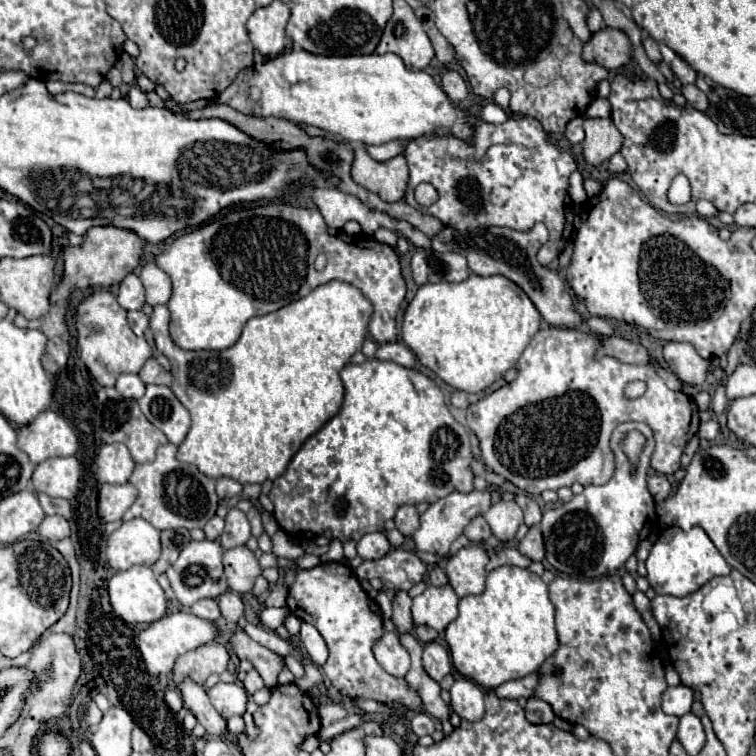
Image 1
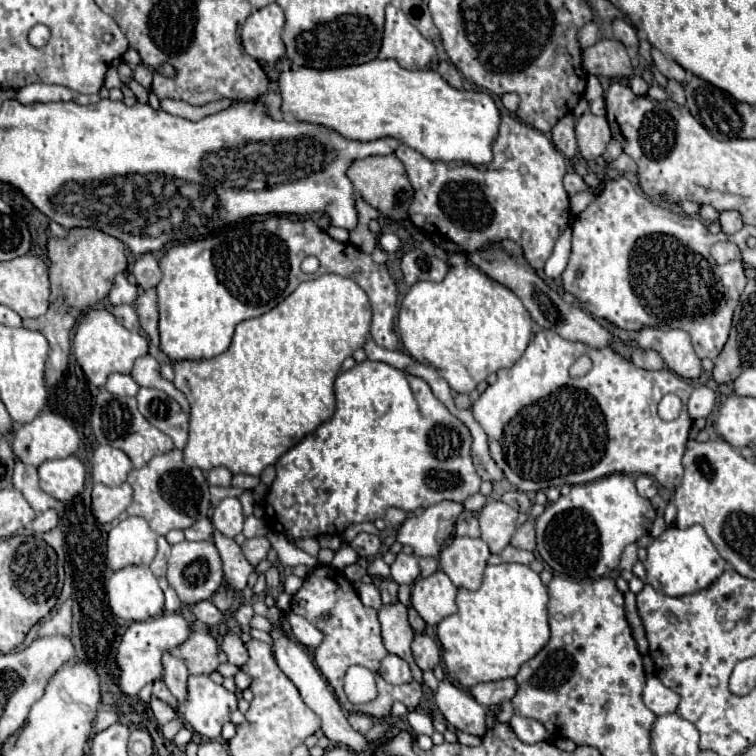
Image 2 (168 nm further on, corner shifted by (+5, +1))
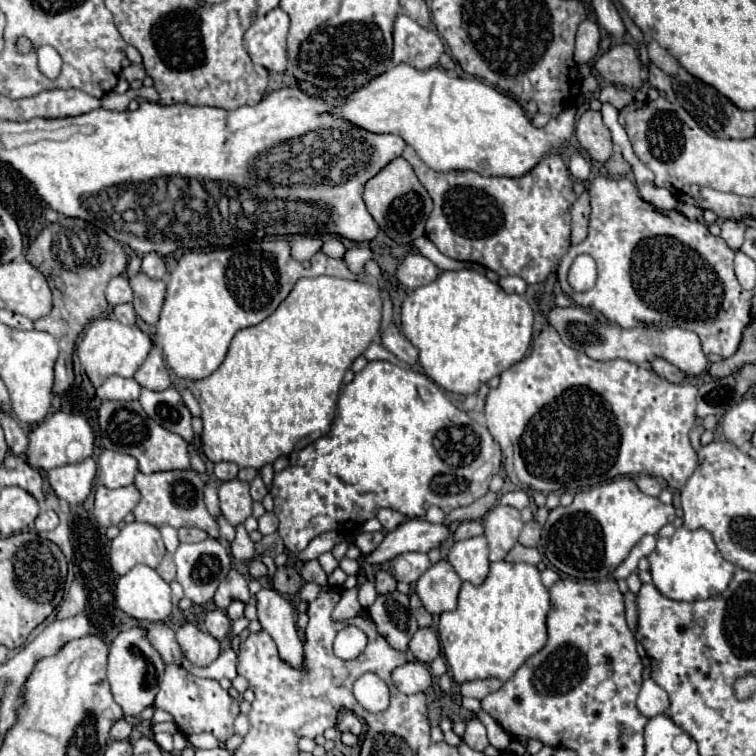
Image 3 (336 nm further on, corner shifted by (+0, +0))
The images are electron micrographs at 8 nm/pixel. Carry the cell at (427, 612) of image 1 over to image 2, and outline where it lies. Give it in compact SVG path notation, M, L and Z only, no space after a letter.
M437 570L435 574L415 582L411 590L411 604L429 626L437 626L445 616L457 612L455 596L457 586L443 570Z

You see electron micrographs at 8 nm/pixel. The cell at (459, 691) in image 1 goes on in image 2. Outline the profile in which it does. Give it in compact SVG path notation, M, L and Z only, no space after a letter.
M441 680L439 688L435 692L435 700L443 716L451 726L455 726L461 732L473 734L473 736L483 736L487 726L487 712L481 704L475 702L473 696L469 696L465 690L457 688L449 680Z

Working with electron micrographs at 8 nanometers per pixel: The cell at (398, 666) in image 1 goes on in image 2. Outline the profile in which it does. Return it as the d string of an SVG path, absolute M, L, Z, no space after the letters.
M387 654L381 662L381 670L379 674L389 682L389 684L409 684L413 682L413 674L411 668L405 660L401 660L395 654Z

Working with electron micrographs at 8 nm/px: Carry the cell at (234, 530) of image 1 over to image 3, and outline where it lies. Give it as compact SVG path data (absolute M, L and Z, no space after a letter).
M238 479L226 481L220 485L220 509L222 515L228 519L230 525L238 527L246 521L246 517L252 515L252 499L248 493L248 483L242 483Z

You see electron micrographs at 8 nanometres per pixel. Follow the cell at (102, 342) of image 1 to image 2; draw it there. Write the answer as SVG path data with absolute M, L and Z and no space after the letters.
M95 308L79 322L75 338L73 338L73 354L77 364L83 368L89 382L95 386L103 386L107 376L113 372L131 374L131 368L139 356L147 354L147 338L137 330L127 330L121 326L113 314L105 308Z

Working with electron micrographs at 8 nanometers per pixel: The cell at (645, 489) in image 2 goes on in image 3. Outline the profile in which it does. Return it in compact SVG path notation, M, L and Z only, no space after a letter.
M640 475L640 477L636 479L636 483L638 483L640 491L646 493L646 495L650 495L650 497L658 497L660 491L662 491L660 481L658 481L656 477L652 477L652 475Z

